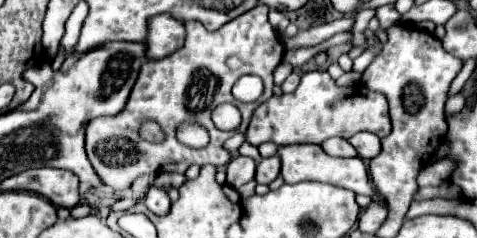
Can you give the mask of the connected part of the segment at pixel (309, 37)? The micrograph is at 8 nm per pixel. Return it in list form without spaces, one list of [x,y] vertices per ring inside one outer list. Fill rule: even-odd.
[[[354,16],[340,18],[340,20],[332,20],[332,22],[320,24],[320,26],[312,26],[310,30],[304,30],[304,32],[298,32],[294,38],[282,36],[282,42],[284,42],[286,50],[298,48],[298,46],[316,46],[316,44],[332,38],[338,32],[352,30],[352,26],[354,26]]]

